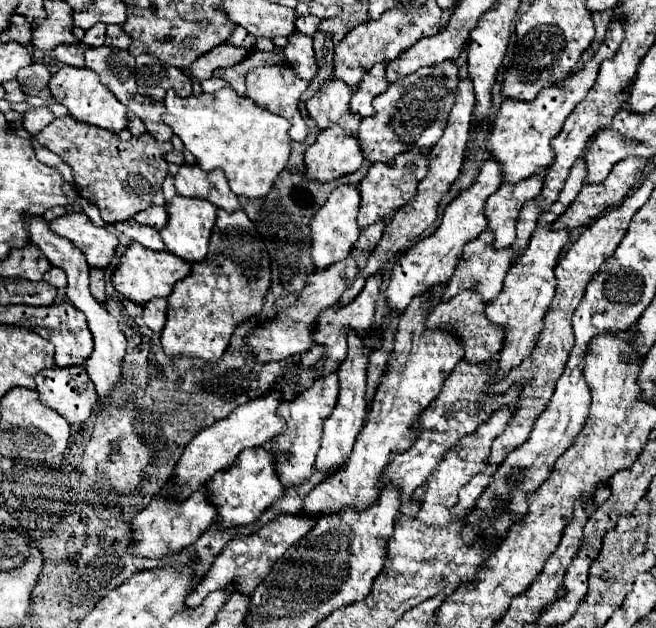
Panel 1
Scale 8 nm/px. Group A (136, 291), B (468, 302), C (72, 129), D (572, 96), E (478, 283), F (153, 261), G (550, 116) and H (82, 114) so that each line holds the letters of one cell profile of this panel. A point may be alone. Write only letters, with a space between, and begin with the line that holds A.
A F
B
C
D G
E
H

